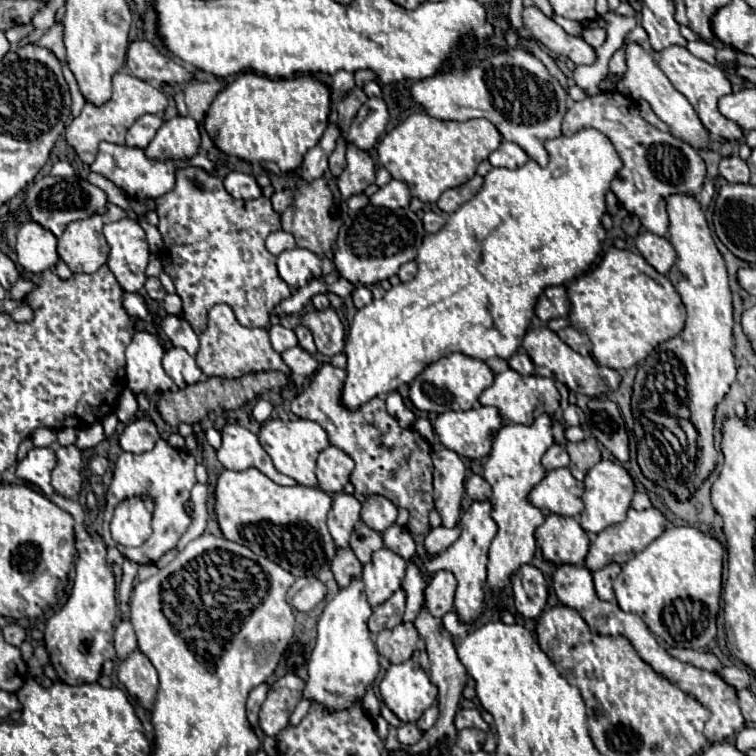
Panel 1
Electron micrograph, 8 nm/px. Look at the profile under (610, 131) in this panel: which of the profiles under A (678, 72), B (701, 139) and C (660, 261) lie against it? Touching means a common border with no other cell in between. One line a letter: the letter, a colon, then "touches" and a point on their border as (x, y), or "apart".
A: apart
B: touches (683, 140)
C: touches (654, 232)

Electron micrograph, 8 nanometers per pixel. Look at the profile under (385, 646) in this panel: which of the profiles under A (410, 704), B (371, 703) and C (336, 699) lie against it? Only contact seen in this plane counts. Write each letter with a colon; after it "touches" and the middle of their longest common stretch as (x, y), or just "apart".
A: touches (403, 660)
B: apart
C: touches (375, 645)

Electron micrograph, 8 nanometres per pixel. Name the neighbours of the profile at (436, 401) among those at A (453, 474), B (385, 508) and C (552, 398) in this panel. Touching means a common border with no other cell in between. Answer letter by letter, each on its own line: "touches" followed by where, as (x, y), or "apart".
A: apart
B: apart
C: touches (484, 389)

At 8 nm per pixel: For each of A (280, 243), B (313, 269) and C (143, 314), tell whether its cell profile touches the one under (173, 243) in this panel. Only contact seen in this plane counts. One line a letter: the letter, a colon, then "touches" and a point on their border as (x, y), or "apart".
A: touches (265, 243)
B: touches (280, 276)
C: apart

